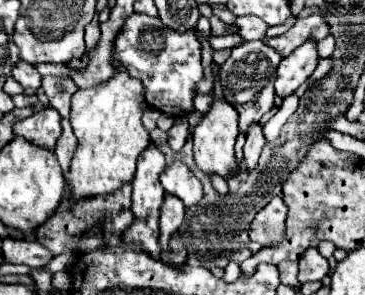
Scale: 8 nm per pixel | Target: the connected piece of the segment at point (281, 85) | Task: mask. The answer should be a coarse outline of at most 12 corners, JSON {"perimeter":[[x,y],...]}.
{"perimeter":[[315,42],[283,58],[275,94],[291,96],[317,68]]}

